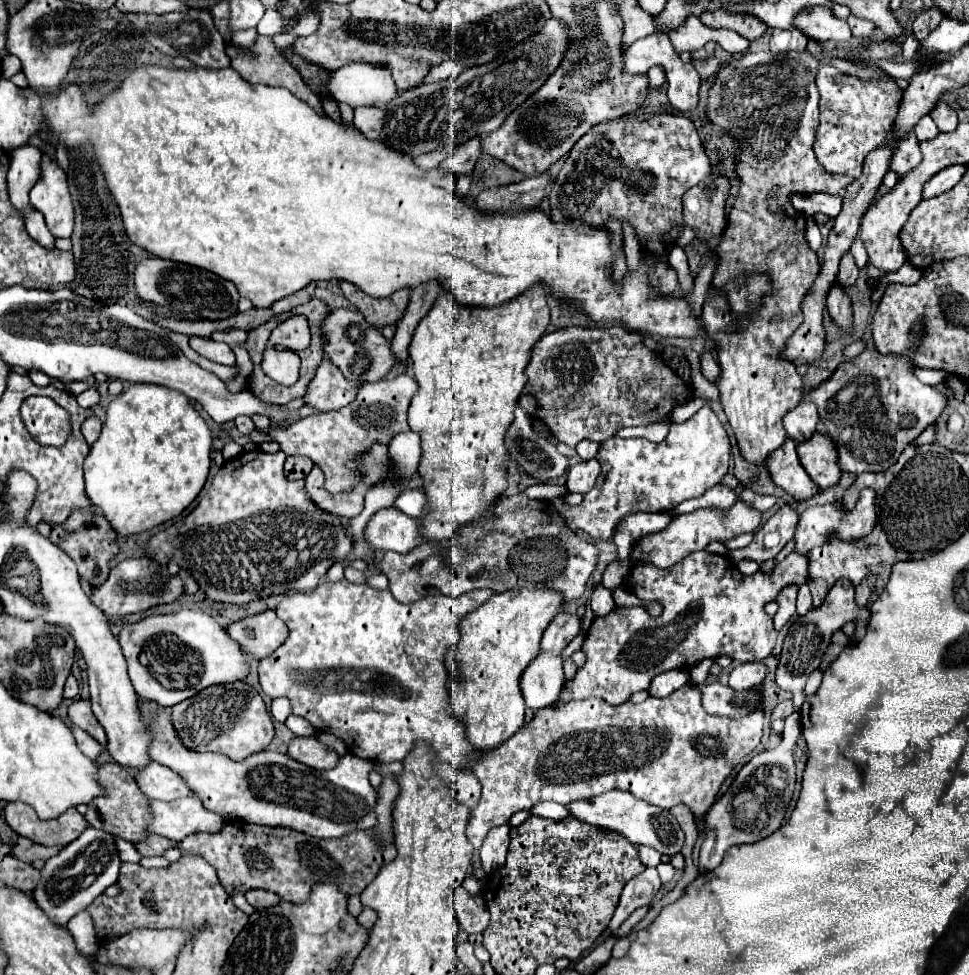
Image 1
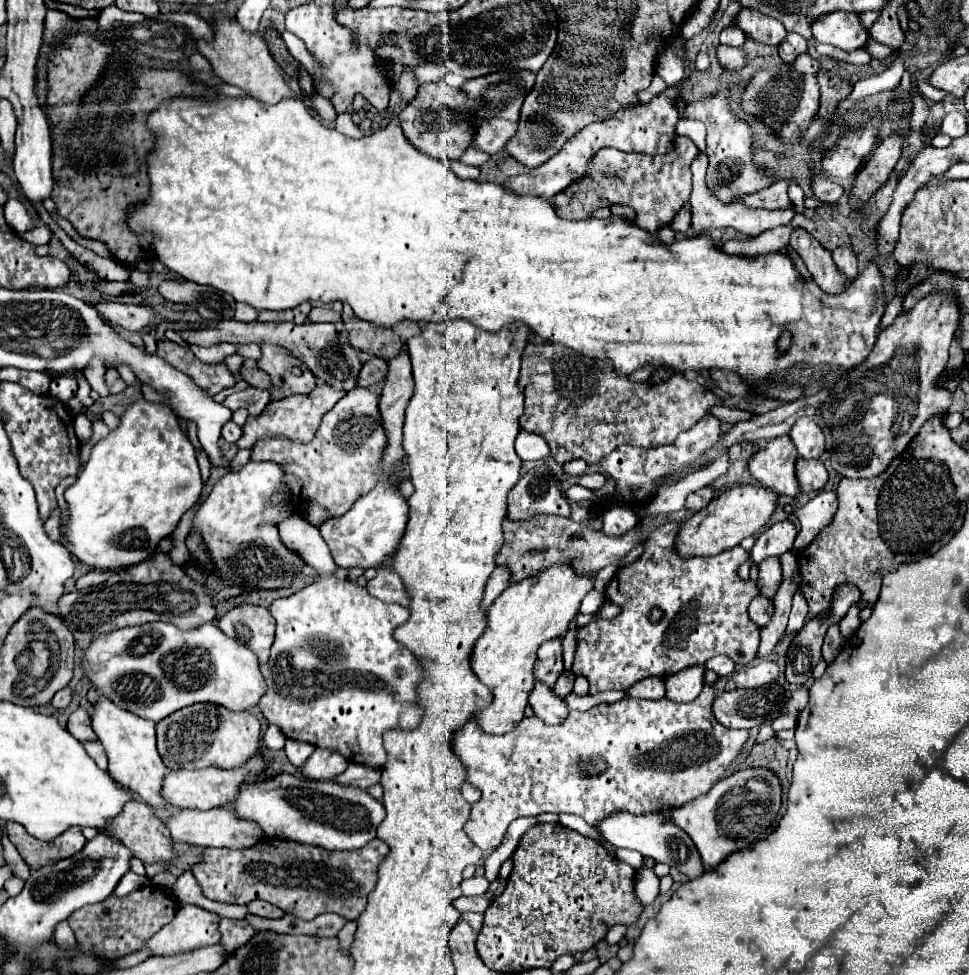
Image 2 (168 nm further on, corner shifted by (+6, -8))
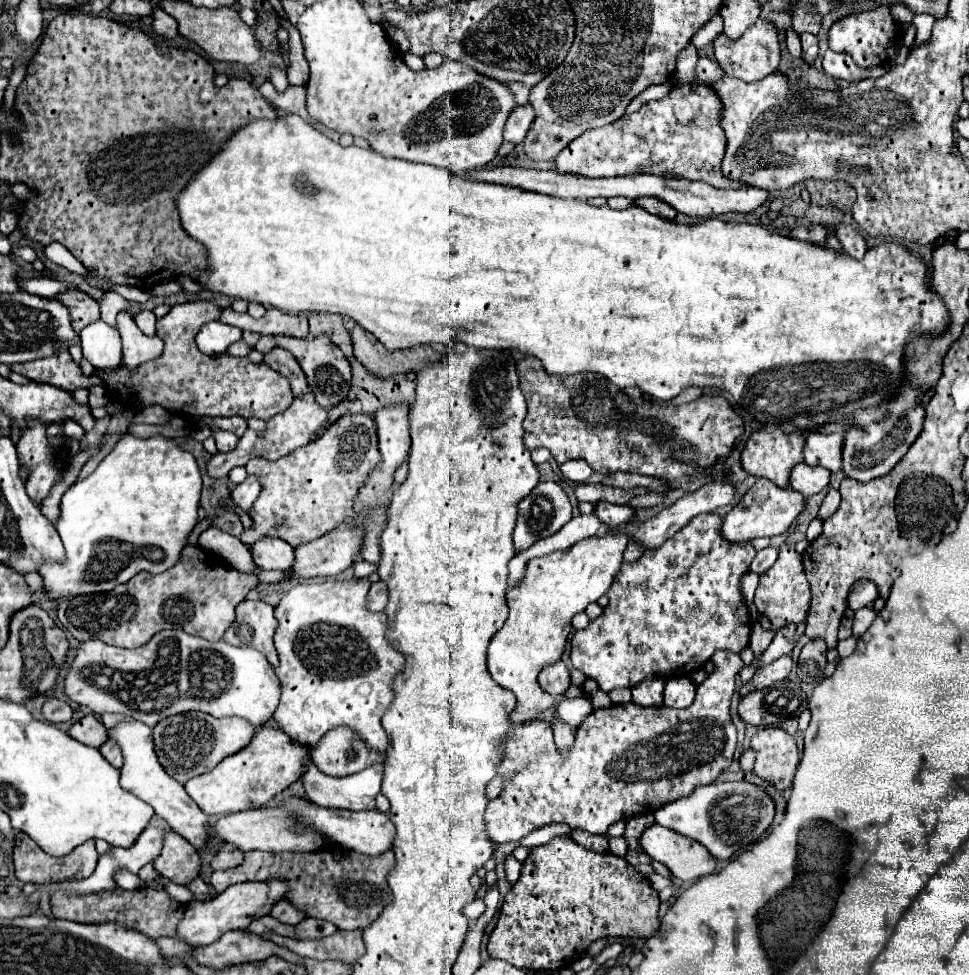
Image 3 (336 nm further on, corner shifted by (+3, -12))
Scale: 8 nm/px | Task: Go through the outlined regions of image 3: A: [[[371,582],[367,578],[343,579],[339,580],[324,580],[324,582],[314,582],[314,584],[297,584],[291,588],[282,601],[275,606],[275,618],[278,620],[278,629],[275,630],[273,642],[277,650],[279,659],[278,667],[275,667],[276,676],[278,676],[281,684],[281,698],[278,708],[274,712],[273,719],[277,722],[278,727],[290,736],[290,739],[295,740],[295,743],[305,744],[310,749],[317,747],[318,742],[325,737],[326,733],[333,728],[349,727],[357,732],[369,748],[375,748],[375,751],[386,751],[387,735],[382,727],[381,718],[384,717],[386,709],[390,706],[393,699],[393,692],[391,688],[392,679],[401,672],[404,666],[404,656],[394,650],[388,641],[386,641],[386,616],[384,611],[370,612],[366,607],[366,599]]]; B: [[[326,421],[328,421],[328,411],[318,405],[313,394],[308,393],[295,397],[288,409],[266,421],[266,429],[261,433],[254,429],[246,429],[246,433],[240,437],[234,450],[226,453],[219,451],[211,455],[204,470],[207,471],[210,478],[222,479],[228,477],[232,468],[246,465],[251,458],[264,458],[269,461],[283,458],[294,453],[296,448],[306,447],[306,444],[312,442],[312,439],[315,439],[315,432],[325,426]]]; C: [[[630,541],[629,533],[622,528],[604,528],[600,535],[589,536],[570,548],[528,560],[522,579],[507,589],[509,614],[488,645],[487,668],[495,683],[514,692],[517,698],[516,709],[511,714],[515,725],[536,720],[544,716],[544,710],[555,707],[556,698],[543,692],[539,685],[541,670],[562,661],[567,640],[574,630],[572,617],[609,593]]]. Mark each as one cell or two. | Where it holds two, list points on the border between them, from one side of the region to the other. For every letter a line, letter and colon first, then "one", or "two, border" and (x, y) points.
A: one
B: one
C: one

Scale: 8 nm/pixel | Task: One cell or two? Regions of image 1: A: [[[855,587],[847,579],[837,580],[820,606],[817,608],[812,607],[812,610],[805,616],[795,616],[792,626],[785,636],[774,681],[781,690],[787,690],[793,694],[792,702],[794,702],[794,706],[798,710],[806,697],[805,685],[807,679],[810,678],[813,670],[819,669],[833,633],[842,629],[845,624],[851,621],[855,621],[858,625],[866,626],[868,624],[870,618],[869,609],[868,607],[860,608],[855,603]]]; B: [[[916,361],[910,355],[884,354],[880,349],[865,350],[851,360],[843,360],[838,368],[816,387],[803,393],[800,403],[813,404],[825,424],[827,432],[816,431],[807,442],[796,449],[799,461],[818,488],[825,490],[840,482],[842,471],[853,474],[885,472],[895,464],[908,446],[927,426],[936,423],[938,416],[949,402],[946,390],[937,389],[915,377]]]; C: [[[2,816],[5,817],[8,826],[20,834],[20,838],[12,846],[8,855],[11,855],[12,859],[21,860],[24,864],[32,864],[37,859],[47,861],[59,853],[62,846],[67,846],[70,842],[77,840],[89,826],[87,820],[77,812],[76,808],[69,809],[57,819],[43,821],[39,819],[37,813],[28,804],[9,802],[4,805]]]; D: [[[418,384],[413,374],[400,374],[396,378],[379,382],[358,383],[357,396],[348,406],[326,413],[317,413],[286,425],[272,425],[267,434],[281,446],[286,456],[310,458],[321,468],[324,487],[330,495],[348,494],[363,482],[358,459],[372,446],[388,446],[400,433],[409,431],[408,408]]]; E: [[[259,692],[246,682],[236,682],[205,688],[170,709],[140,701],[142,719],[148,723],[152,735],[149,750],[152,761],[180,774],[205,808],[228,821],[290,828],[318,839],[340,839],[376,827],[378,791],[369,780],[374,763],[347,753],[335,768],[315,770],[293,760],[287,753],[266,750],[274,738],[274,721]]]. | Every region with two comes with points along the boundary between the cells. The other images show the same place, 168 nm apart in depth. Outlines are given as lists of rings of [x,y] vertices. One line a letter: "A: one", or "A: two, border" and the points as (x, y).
A: one
B: two, border (827, 432), (836, 450), (837, 465), (842, 470)
C: two, border (20, 837), (27, 837), (41, 845), (56, 845), (60, 847)
D: one
E: two, border (170, 709), (173, 730), (190, 750), (213, 751), (239, 761), (265, 749)

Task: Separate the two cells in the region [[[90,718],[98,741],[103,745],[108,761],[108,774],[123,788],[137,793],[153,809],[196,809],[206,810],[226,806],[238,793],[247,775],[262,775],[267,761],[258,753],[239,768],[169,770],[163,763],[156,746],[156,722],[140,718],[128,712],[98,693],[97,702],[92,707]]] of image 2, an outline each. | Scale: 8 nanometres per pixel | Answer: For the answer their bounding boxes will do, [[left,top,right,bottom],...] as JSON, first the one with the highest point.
[[90,693,169,809],[162,753,267,810]]

